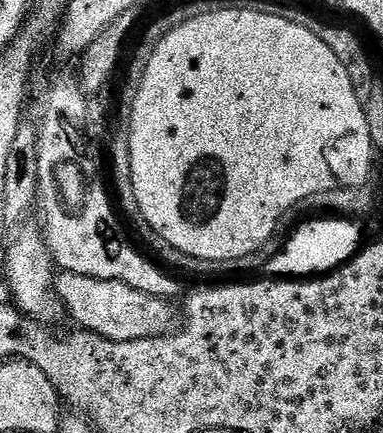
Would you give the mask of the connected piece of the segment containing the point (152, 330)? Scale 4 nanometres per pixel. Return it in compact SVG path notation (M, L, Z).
M58 273L55 278L57 297L61 300L64 313L74 318L76 325L83 330L90 330L92 334L103 336L107 340L116 342L130 342L143 338L157 338L160 334L170 333L174 329L177 314L173 311L174 303L167 298L151 296L147 292L139 292L119 280L99 280L91 276Z

